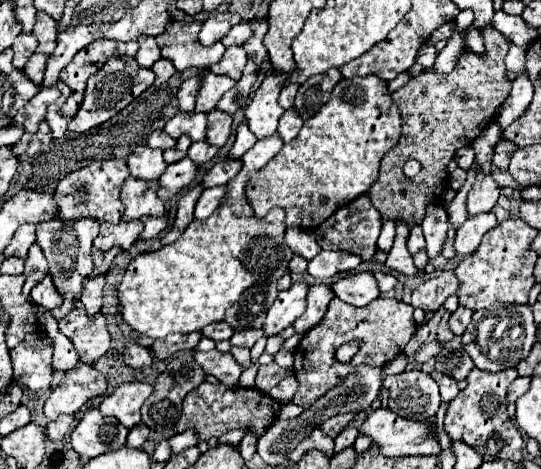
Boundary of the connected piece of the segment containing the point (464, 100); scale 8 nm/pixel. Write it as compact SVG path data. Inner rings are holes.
M493 25L483 31L487 55L465 53L449 75L417 75L407 85L393 93L395 103L403 115L403 135L395 149L391 149L381 163L379 179L369 191L369 199L381 213L381 219L405 221L411 227L421 225L429 205L441 205L449 185L447 163L455 151L469 147L479 133L495 119L499 105L509 97L511 83L505 77L505 55L509 39ZM409 159L421 163L421 173L407 177L403 165Z

